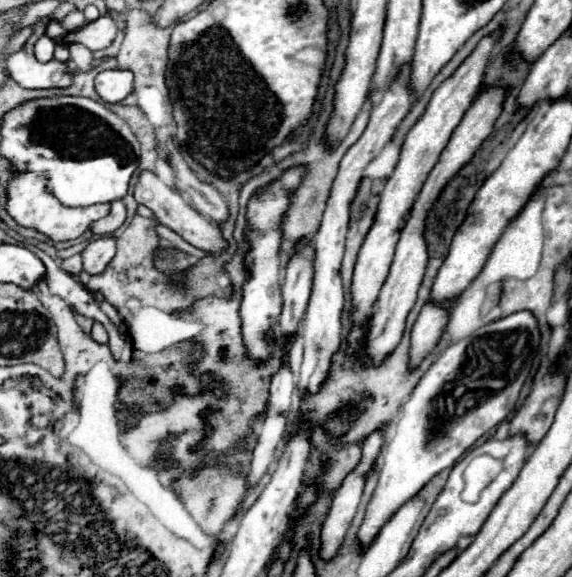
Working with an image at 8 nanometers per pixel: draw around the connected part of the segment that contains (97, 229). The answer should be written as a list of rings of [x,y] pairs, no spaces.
[[[115,200],[115,202],[111,204],[109,216],[93,224],[93,232],[95,232],[95,234],[111,234],[111,232],[115,232],[117,228],[121,228],[121,226],[125,224],[125,220],[127,220],[127,206],[125,206],[121,200]]]

